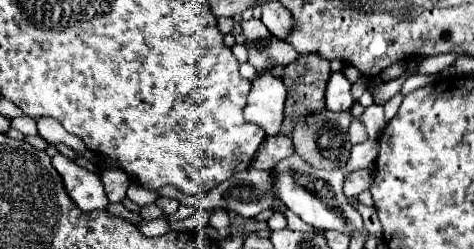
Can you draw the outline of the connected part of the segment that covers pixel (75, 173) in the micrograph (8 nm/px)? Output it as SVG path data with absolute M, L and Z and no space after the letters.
M56 153L52 157L52 165L62 175L68 195L82 211L104 209L108 205L108 197L106 197L102 179L96 173L76 165L72 159L68 159L60 153Z

